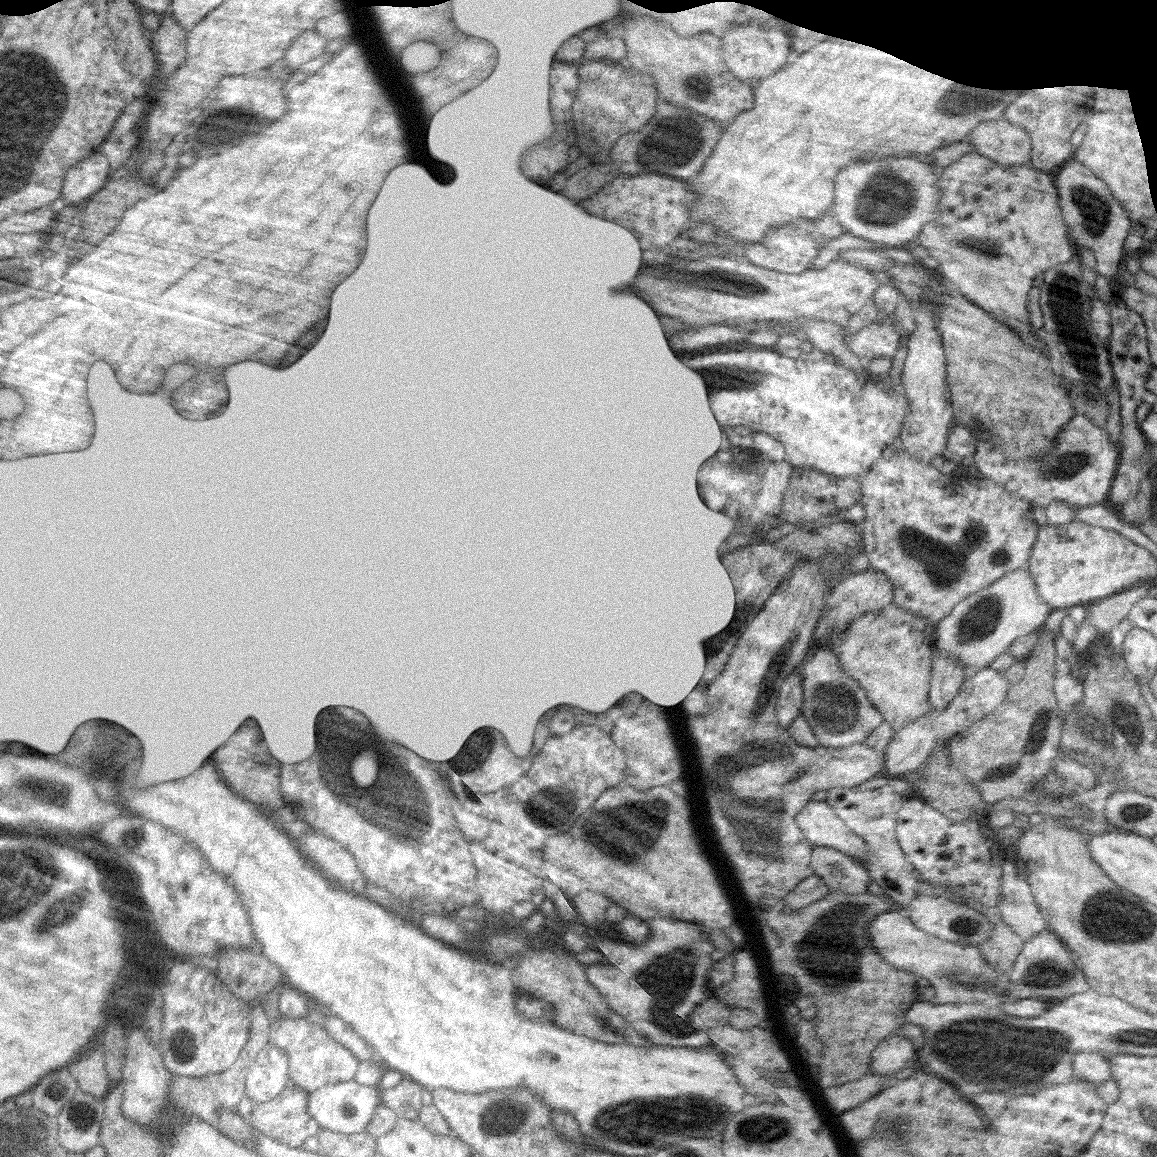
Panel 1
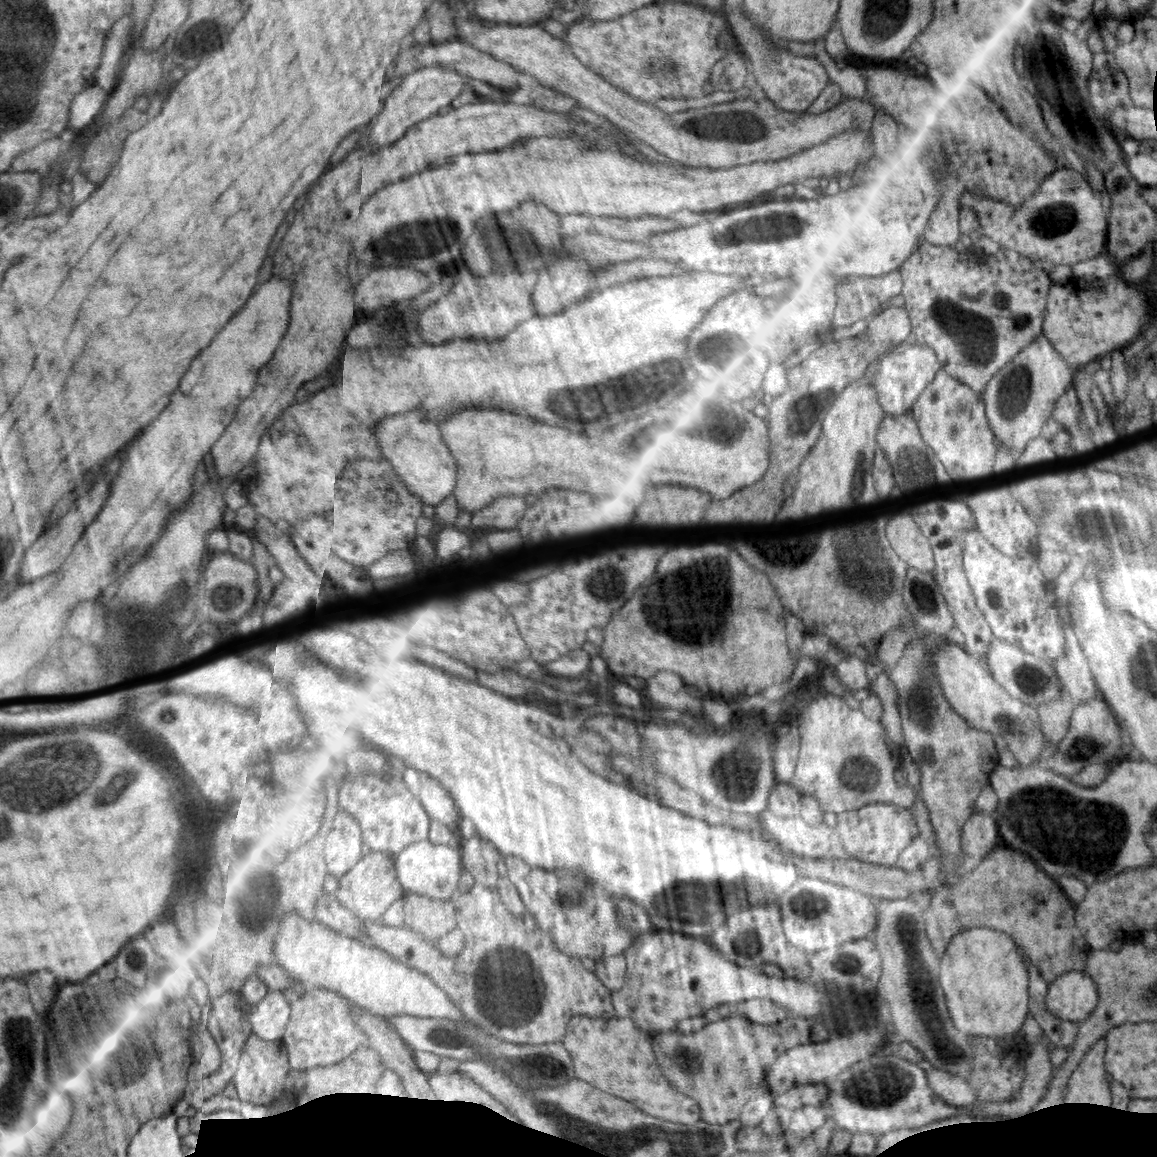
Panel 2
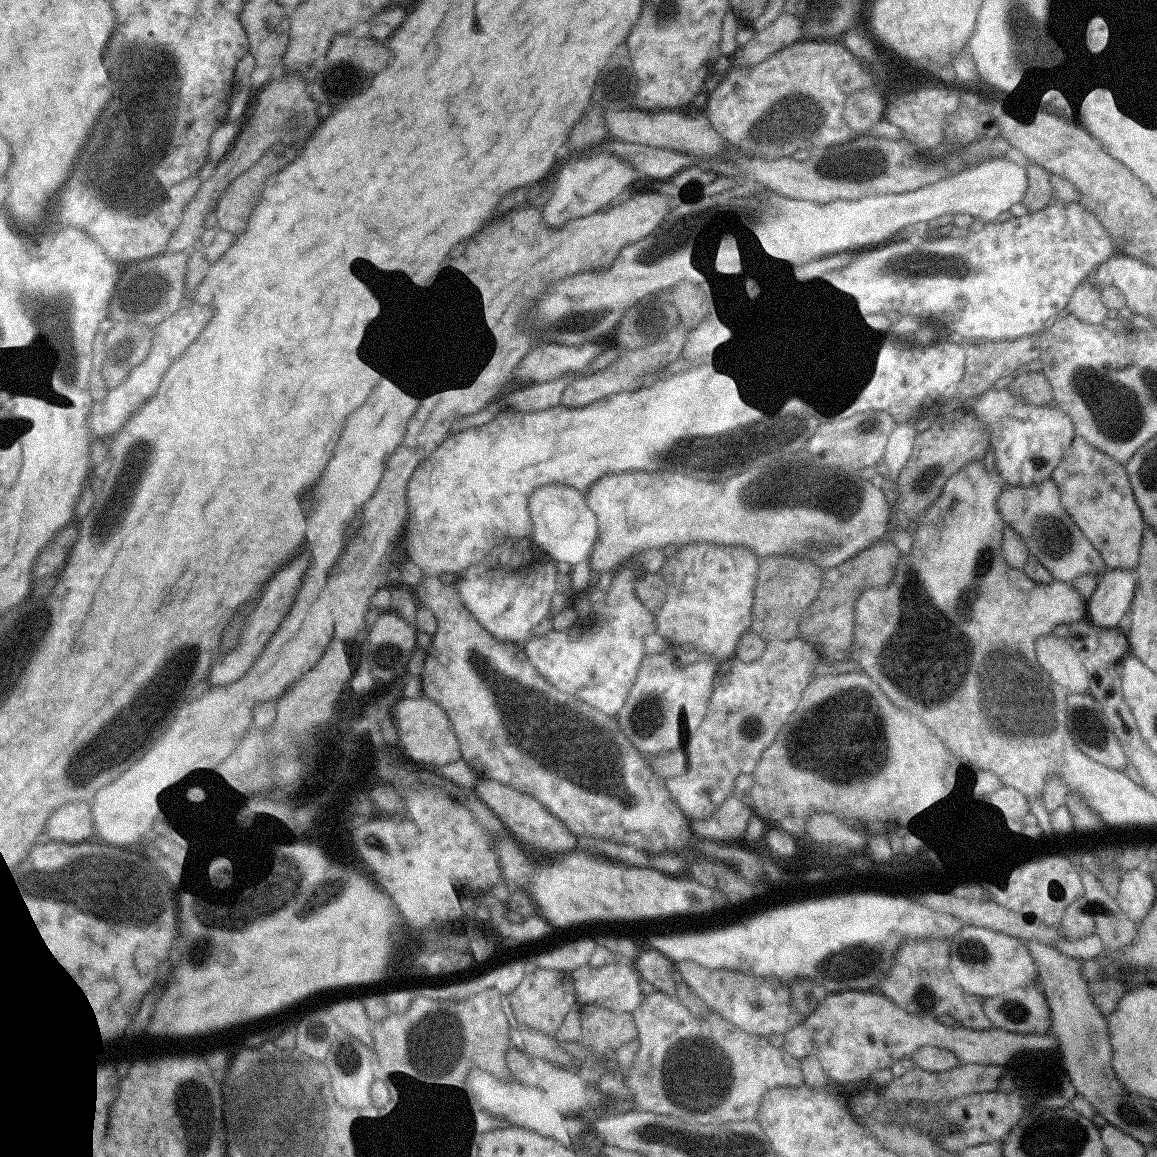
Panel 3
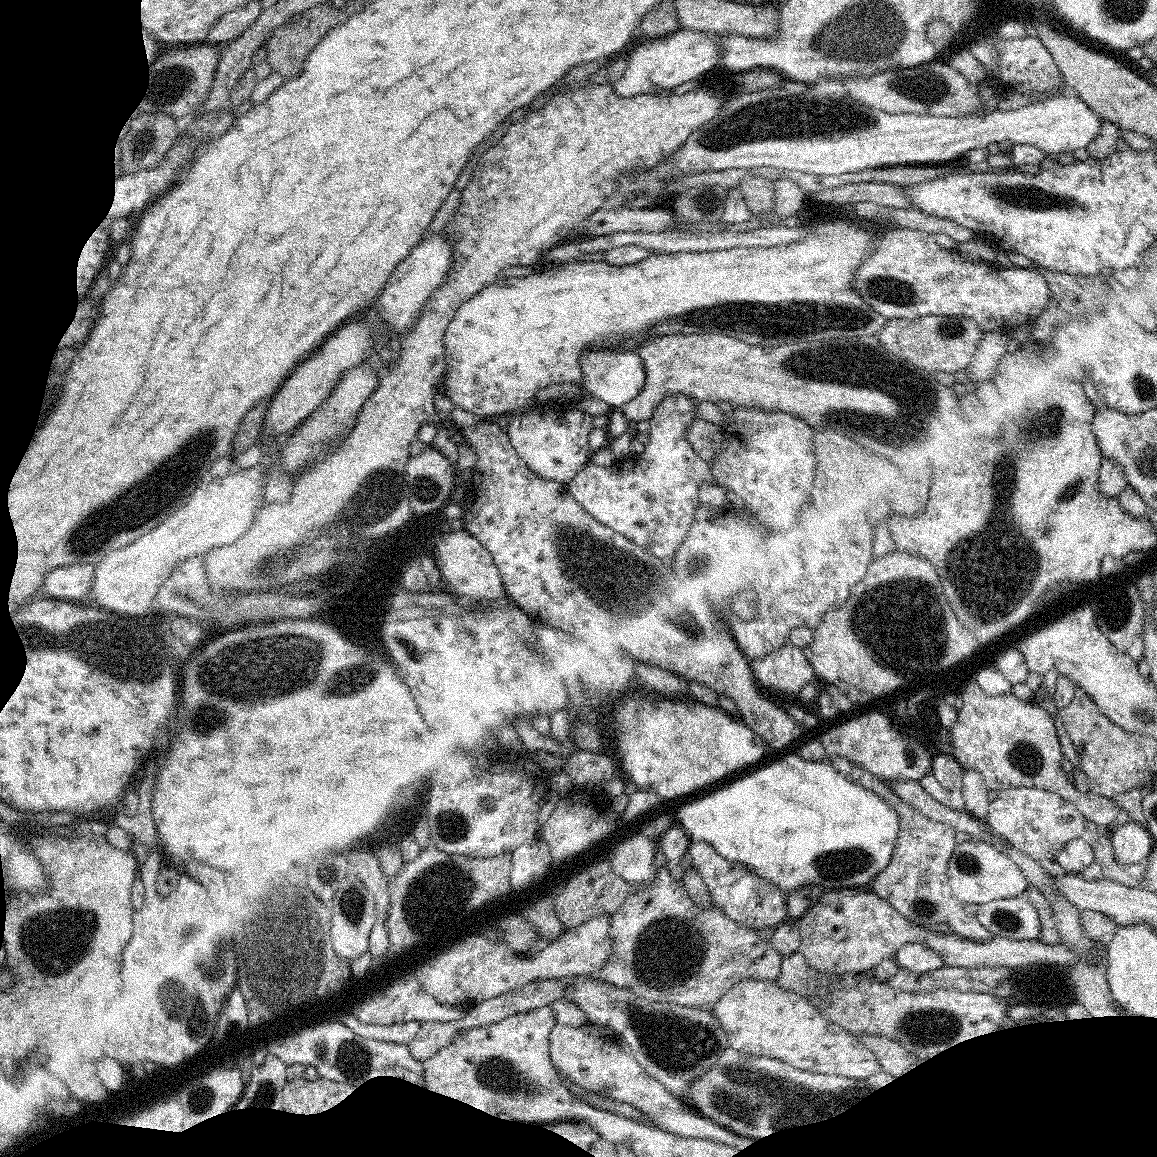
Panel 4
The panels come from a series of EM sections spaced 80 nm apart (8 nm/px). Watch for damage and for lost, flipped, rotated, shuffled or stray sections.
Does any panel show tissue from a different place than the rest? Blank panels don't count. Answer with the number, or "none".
none

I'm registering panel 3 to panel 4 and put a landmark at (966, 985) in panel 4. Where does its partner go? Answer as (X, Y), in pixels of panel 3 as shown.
(973, 1082)

